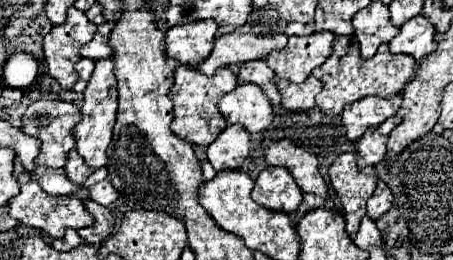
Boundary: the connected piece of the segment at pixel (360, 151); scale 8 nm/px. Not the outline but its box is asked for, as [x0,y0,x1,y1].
[355,117,399,165]

